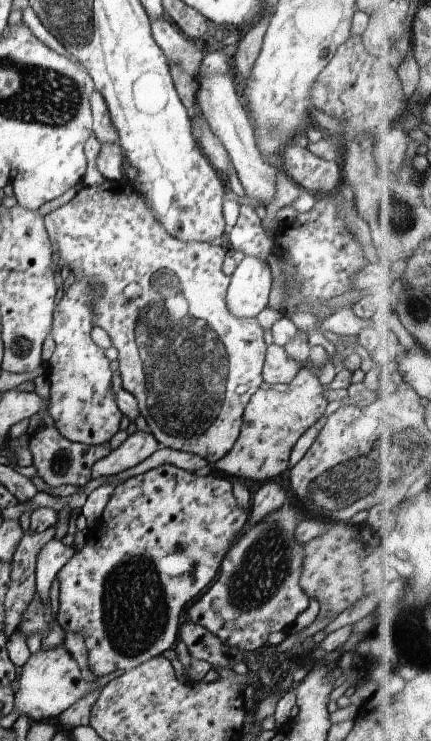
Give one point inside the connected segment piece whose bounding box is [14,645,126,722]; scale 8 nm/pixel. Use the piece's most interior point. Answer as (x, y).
(51, 681)

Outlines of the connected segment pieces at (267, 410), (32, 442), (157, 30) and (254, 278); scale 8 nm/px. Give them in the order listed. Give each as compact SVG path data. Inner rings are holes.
M303 367L289 382L288 390L258 389L243 412L238 440L215 466L230 476L257 480L259 484L273 480L288 468L292 447L304 431L324 415L328 400L323 396L322 385L310 370Z
M53 425L44 426L39 432L29 438L28 448L33 456L34 468L46 485L60 486L60 484L73 484L83 487L93 475L93 466L99 460L107 457L113 450L111 442L98 446L88 446L84 443L73 443L64 438Z
M166 16L151 20L151 31L168 60L180 64L189 75L199 77L203 73L203 47L187 38L172 20Z
M245 255L231 274L227 288L227 307L238 318L257 317L268 307L268 294L272 275L266 260L257 256Z

